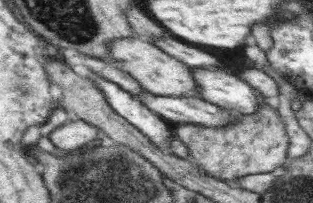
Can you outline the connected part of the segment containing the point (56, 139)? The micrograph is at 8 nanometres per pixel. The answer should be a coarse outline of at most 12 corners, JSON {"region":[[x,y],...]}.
{"region":[[83,119],[57,126],[49,138],[57,150],[77,150],[102,139]]}

